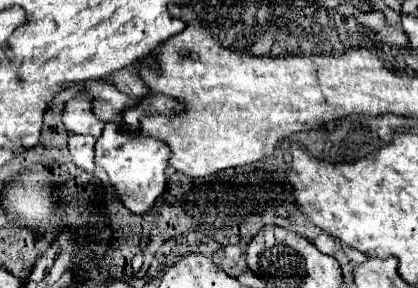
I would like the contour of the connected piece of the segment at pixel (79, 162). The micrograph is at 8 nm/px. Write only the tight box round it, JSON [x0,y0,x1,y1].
[68,135,96,171]

